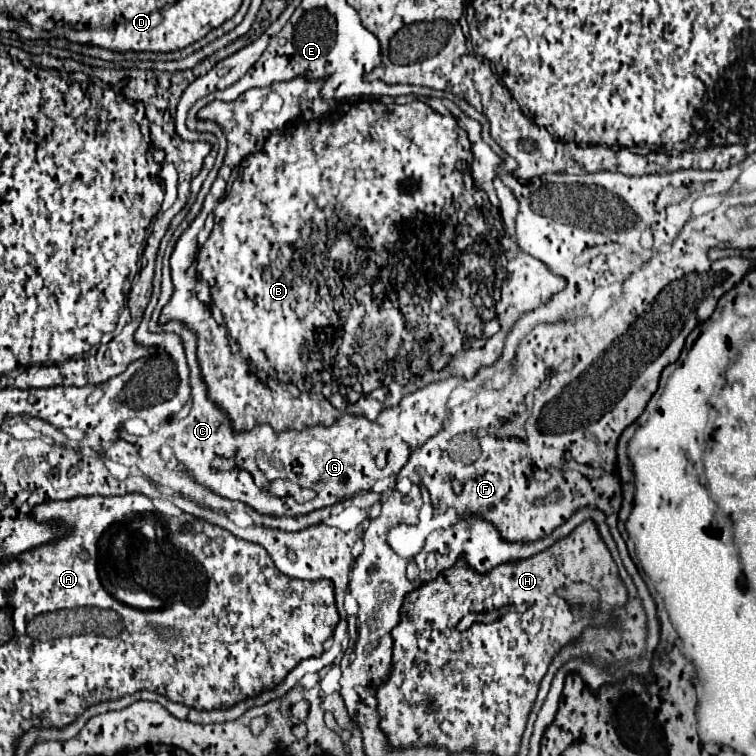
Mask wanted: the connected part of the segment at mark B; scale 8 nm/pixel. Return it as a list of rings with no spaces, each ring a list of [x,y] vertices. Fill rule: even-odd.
[[[299,76],[296,77],[288,82],[278,82],[273,83],[270,87],[264,87],[264,89],[250,89],[250,91],[246,91],[242,97],[238,97],[238,101],[232,101],[232,103],[226,103],[226,101],[212,101],[210,105],[206,105],[204,109],[200,109],[198,111],[198,119],[204,119],[204,121],[214,121],[214,123],[218,123],[220,127],[222,127],[222,131],[224,131],[224,135],[226,135],[226,139],[228,139],[228,151],[226,151],[226,157],[224,157],[224,165],[220,167],[220,171],[218,171],[218,177],[216,177],[216,181],[214,181],[214,185],[212,185],[212,189],[210,189],[210,193],[206,195],[206,201],[204,201],[204,207],[200,209],[200,215],[196,215],[196,219],[190,223],[190,227],[178,237],[178,241],[176,241],[176,245],[174,245],[174,251],[172,251],[172,257],[170,257],[170,267],[172,267],[172,283],[174,283],[174,293],[172,293],[172,297],[170,297],[170,301],[164,305],[164,309],[162,309],[162,315],[160,315],[160,325],[164,325],[164,323],[168,323],[168,321],[180,321],[180,323],[184,323],[184,325],[188,325],[194,333],[196,333],[196,337],[198,337],[198,347],[196,347],[196,355],[198,355],[198,363],[200,363],[200,373],[202,373],[202,379],[204,379],[204,383],[206,383],[206,387],[208,387],[208,397],[210,397],[210,401],[214,403],[214,405],[218,405],[220,407],[220,411],[224,411],[226,413],[226,417],[230,419],[230,423],[232,423],[232,429],[234,429],[234,433],[238,433],[240,429],[242,431],[250,431],[250,429],[254,429],[256,425],[262,425],[262,423],[266,423],[266,425],[270,425],[276,433],[282,433],[282,431],[302,431],[302,429],[308,429],[308,427],[316,427],[316,425],[324,425],[324,427],[330,427],[330,425],[334,425],[340,417],[342,417],[342,411],[338,411],[338,409],[334,409],[326,399],[330,399],[332,397],[332,391],[336,391],[338,387],[346,387],[346,385],[350,385],[350,383],[346,383],[346,379],[354,379],[354,383],[352,383],[352,387],[356,385],[356,383],[360,383],[360,387],[362,387],[362,391],[364,393],[370,393],[370,391],[374,391],[374,393],[370,393],[370,395],[362,395],[360,397],[360,401],[358,403],[354,403],[354,405],[350,405],[348,409],[346,409],[346,413],[350,413],[350,415],[362,415],[362,417],[366,417],[366,419],[370,419],[370,421],[374,421],[380,413],[382,413],[382,409],[384,409],[384,397],[386,397],[386,389],[378,389],[378,387],[388,387],[390,383],[400,383],[400,385],[406,385],[408,381],[410,381],[410,363],[406,361],[406,357],[402,357],[402,355],[418,355],[420,359],[424,359],[424,355],[426,357],[430,357],[430,359],[438,359],[442,353],[448,353],[448,355],[456,355],[458,351],[462,351],[462,345],[464,345],[464,339],[468,341],[470,337],[482,337],[484,335],[484,325],[488,323],[488,321],[492,321],[494,317],[496,317],[496,311],[498,311],[498,319],[500,319],[500,325],[502,325],[502,329],[496,333],[496,335],[492,335],[490,337],[490,341],[486,343],[486,347],[482,347],[482,349],[470,349],[470,351],[464,351],[464,353],[460,353],[460,355],[456,355],[454,359],[452,359],[452,363],[446,367],[446,369],[458,369],[458,371],[452,371],[452,375],[460,375],[460,377],[464,377],[464,379],[470,379],[470,377],[474,377],[476,375],[476,371],[480,369],[480,367],[486,367],[486,365],[492,365],[500,355],[498,353],[502,353],[502,349],[504,349],[504,341],[506,341],[506,335],[510,333],[510,329],[514,327],[514,323],[524,315],[524,313],[528,313],[528,311],[532,311],[532,309],[536,309],[536,307],[540,307],[540,305],[544,305],[544,303],[548,303],[550,299],[552,299],[552,295],[556,295],[556,293],[560,293],[564,287],[566,287],[566,279],[564,277],[560,277],[560,275],[556,275],[556,273],[552,273],[550,269],[548,269],[548,265],[544,265],[540,259],[536,259],[536,257],[532,257],[532,255],[528,255],[528,253],[524,253],[524,251],[520,251],[520,247],[518,247],[518,243],[516,243],[516,235],[508,235],[506,231],[514,231],[514,221],[516,221],[516,215],[518,215],[518,199],[514,197],[514,193],[498,179],[498,167],[502,165],[502,161],[500,161],[500,157],[482,141],[482,137],[480,137],[480,131],[482,131],[482,127],[480,127],[480,123],[478,121],[474,121],[474,119],[470,119],[470,117],[466,117],[464,113],[462,113],[462,109],[458,109],[458,105],[454,105],[452,101],[448,101],[448,99],[442,99],[442,103],[446,105],[446,109],[450,109],[450,113],[454,115],[454,117],[458,117],[458,121],[452,117],[452,115],[440,115],[440,113],[436,113],[430,105],[426,105],[424,101],[412,101],[412,103],[406,103],[406,105],[396,105],[396,103],[390,103],[390,105],[386,105],[386,103],[380,103],[380,101],[356,101],[356,103],[340,103],[340,105],[336,105],[334,109],[330,109],[328,113],[324,113],[324,115],[320,115],[320,117],[316,117],[316,119],[310,119],[310,121],[296,121],[296,119],[300,119],[302,115],[304,115],[304,109],[302,107],[298,107],[298,105],[302,105],[302,97],[298,97],[298,91],[296,89],[292,89],[290,91],[290,86],[295,85],[302,85],[305,88],[302,97],[307,98],[309,101],[314,102],[321,101],[321,97],[319,95],[321,88],[324,85],[324,80],[319,79],[317,81],[309,81],[306,77]],[[234,167],[238,167],[238,175],[236,175],[236,179],[232,181],[232,185],[230,185],[230,189],[226,191],[226,179],[230,177],[230,171],[234,169]],[[482,189],[494,189],[496,191],[496,195],[498,195],[498,199],[500,199],[500,211],[502,211],[502,219],[504,219],[504,223],[500,223],[500,219],[496,219],[494,215],[488,215],[488,195],[482,191]],[[212,209],[214,209],[214,227],[212,227],[212,233],[210,233],[210,237],[206,239],[206,243],[200,247],[200,251],[198,251],[198,241],[196,241],[196,235],[198,235],[198,231],[204,227],[204,219],[208,217],[208,213],[212,213]],[[458,215],[464,215],[464,221],[460,223],[460,217]],[[194,259],[196,259],[196,273],[198,273],[198,279],[202,279],[202,281],[206,281],[208,285],[210,285],[210,303],[214,305],[214,307],[218,307],[220,311],[222,311],[222,317],[224,317],[224,327],[228,329],[228,335],[230,335],[230,339],[234,339],[238,345],[240,345],[240,355],[250,363],[250,367],[254,369],[254,371],[262,371],[262,373],[270,373],[272,377],[276,377],[276,379],[284,379],[284,381],[290,381],[290,383],[294,383],[302,393],[308,393],[308,391],[312,391],[312,393],[320,393],[320,395],[324,395],[326,399],[314,399],[314,397],[310,397],[310,395],[300,395],[298,399],[296,397],[292,397],[292,395],[286,395],[286,393],[282,393],[282,387],[276,383],[276,393],[272,393],[272,389],[268,387],[268,381],[260,381],[258,377],[252,377],[250,373],[252,373],[252,369],[246,365],[246,361],[242,361],[242,357],[240,355],[230,355],[230,345],[228,345],[228,337],[226,337],[226,329],[222,329],[222,325],[218,325],[212,317],[210,317],[210,311],[208,311],[208,307],[204,305],[204,303],[200,303],[198,299],[196,299],[196,295],[194,295],[194,283],[196,281],[190,281],[188,277],[186,277],[186,271],[192,267],[192,263],[194,263]],[[408,313],[416,313],[416,321],[414,323],[410,323],[410,319],[408,319]]]

